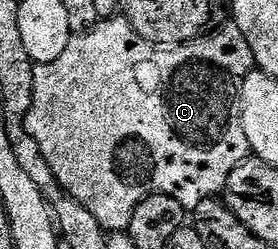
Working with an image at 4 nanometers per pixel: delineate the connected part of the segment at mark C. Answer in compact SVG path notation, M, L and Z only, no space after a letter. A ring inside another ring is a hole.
M115 16L99 21L94 29L87 34L71 37L68 48L64 48L61 56L56 60L35 65L34 91L32 92L32 108L26 117L26 127L31 136L40 144L40 152L44 160L48 160L48 168L52 168L52 176L64 188L66 194L73 196L107 232L126 232L130 229L132 212L136 212L138 205L148 196L163 194L172 196L187 211L197 211L198 205L204 201L221 195L226 188L228 176L247 158L251 157L248 136L244 136L244 124L242 113L238 107L240 88L244 80L255 69L252 48L248 48L248 40L240 32L240 28L233 24L223 25L221 28L201 37L196 42L187 42L180 46L156 46L152 42L146 42L135 32L130 23L121 16Z

